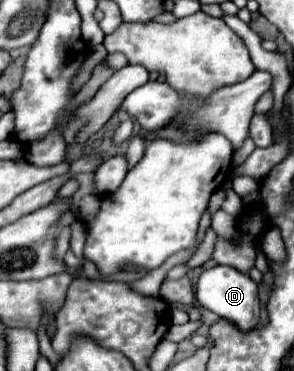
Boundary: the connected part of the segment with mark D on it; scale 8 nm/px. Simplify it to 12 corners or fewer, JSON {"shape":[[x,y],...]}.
{"shape":[[229,265],[205,269],[197,303],[249,331],[257,283]]}

